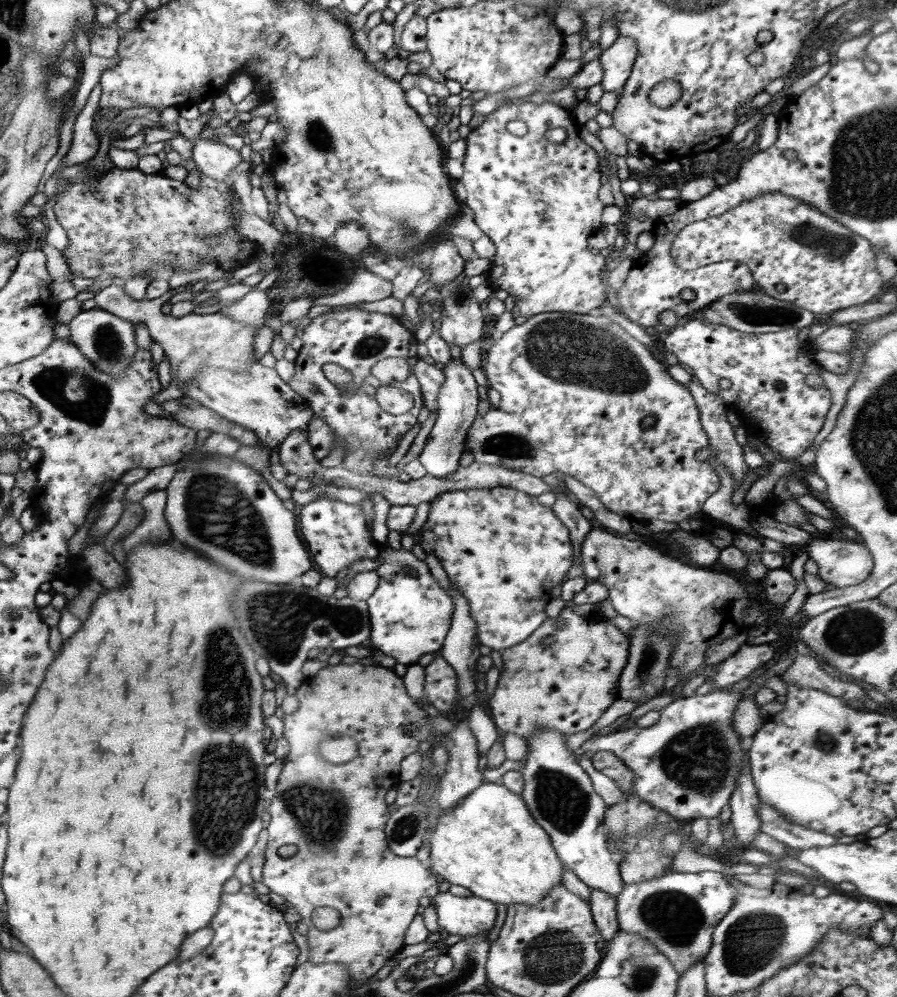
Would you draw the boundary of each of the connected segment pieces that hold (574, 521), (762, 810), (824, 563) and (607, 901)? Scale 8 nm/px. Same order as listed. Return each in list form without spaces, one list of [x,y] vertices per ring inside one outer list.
[[[567,492],[558,494],[551,507],[556,518],[569,530],[572,557],[574,563],[576,563],[581,558],[582,541],[588,536],[595,523],[582,515],[580,504]]]
[[[765,802],[759,803],[758,814],[761,820],[761,832],[798,851],[824,848],[838,842],[836,837],[831,837],[829,834],[788,822],[775,808]]]
[[[812,537],[807,543],[809,558],[818,565],[817,575],[826,584],[846,588],[860,584],[870,576],[873,556],[859,540],[838,541],[830,537]]]
[[[597,888],[589,889],[591,890],[589,905],[591,906],[594,924],[600,930],[601,938],[610,941],[619,930],[616,899]]]

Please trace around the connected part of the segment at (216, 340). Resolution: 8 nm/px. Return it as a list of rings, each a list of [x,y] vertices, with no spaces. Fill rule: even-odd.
[[[115,282],[95,293],[94,300],[98,309],[114,314],[127,322],[136,325],[144,323],[149,328],[151,339],[158,342],[167,356],[172,374],[177,378],[178,388],[183,392],[187,390],[189,380],[196,376],[205,364],[216,368],[227,368],[230,372],[245,372],[249,364],[256,361],[253,344],[259,331],[257,328],[247,327],[241,322],[228,318],[226,314],[216,310],[189,311],[186,316],[174,318],[161,312],[161,307],[168,302],[174,294],[174,289],[169,289],[154,300],[134,300],[122,287],[122,283]]]

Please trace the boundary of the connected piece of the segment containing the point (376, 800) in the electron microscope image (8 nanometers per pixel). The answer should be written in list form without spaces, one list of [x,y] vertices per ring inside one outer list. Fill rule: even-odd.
[[[336,664],[336,666],[326,666],[322,668],[313,678],[308,678],[296,691],[298,697],[298,710],[293,714],[285,715],[283,718],[284,732],[283,735],[288,741],[289,751],[284,759],[284,770],[282,776],[278,780],[276,786],[276,796],[274,802],[270,804],[268,812],[270,812],[270,824],[268,824],[268,842],[265,851],[265,862],[263,865],[262,882],[268,886],[272,892],[280,894],[287,900],[287,905],[294,904],[294,908],[298,910],[298,914],[302,916],[301,922],[308,925],[308,944],[310,946],[309,953],[311,958],[308,960],[314,964],[338,963],[341,964],[347,973],[356,980],[369,980],[390,958],[392,958],[401,948],[404,947],[404,937],[414,917],[418,914],[420,905],[418,900],[422,896],[429,896],[431,899],[439,893],[438,883],[440,878],[416,857],[399,857],[396,856],[389,848],[385,839],[385,824],[390,818],[392,809],[386,805],[384,801],[387,792],[392,787],[397,787],[403,781],[410,781],[422,770],[422,753],[417,752],[418,736],[412,734],[409,729],[413,724],[417,725],[419,720],[427,717],[427,713],[421,708],[421,705],[408,696],[405,685],[401,680],[401,676],[392,669],[380,667],[379,665],[364,666],[364,664]],[[350,736],[358,743],[357,756],[350,762],[344,764],[332,764],[321,756],[319,749],[321,742],[327,737]],[[284,844],[294,844],[298,848],[298,853],[292,857],[282,857],[278,855],[278,848]],[[320,906],[329,906],[336,908],[340,912],[341,926],[336,926],[332,930],[318,930],[312,925],[312,912]]]

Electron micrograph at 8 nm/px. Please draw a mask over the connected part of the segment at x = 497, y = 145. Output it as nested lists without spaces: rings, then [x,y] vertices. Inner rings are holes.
[[[505,98],[497,103],[498,109],[488,114],[485,117],[485,121],[482,122],[475,129],[471,129],[470,133],[465,139],[466,142],[466,156],[462,168],[464,168],[463,176],[458,180],[461,202],[464,202],[474,212],[474,219],[477,226],[488,236],[494,247],[496,253],[491,259],[492,268],[488,272],[487,282],[489,287],[494,291],[506,291],[514,297],[516,306],[511,311],[513,319],[516,317],[526,317],[530,319],[532,316],[538,315],[542,312],[568,312],[576,314],[588,314],[590,310],[600,307],[604,301],[607,300],[605,285],[600,279],[600,272],[606,269],[605,257],[602,255],[593,255],[588,247],[588,238],[596,233],[604,225],[600,221],[604,204],[598,199],[598,192],[601,188],[601,173],[599,168],[599,157],[594,150],[587,143],[584,143],[580,139],[579,129],[580,125],[574,122],[572,112],[568,111],[565,107],[561,107],[552,101],[544,102],[538,105],[531,101],[522,101],[522,103],[509,103],[508,100],[514,98]],[[512,120],[522,120],[527,123],[528,132],[522,137],[515,137],[510,135],[510,132],[506,129],[506,124],[512,122]],[[550,128],[564,128],[566,130],[567,139],[562,143],[552,143],[545,138],[544,133]]]

